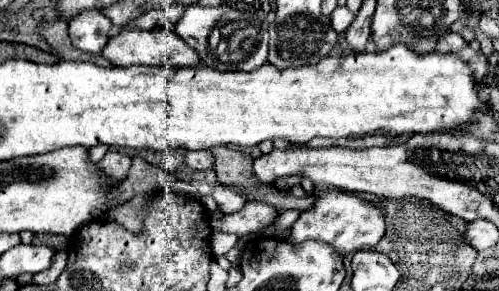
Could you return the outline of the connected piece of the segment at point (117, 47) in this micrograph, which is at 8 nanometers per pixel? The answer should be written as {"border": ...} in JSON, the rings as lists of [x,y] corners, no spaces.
{"border":[[[123,30],[111,36],[101,50],[101,56],[107,58],[113,66],[131,66],[131,64],[147,64],[147,66],[197,66],[199,56],[185,42],[179,42],[173,32],[167,30]]]}

